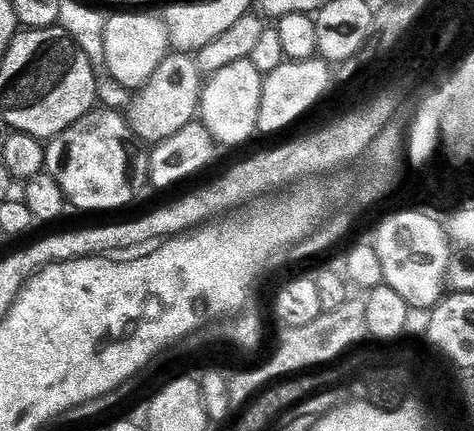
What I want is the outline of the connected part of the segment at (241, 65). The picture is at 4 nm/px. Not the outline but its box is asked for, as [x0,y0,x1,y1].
[200,60,264,146]

